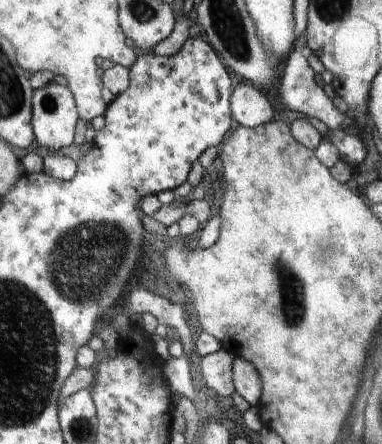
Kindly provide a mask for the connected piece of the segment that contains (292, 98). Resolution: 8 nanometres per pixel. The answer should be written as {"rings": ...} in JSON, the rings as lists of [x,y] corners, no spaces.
{"rings":[[[303,33],[301,37],[296,37],[293,51],[287,56],[287,64],[285,65],[285,71],[283,71],[283,77],[281,77],[281,85],[278,87],[280,94],[281,105],[289,107],[290,111],[296,111],[307,115],[307,117],[316,117],[327,125],[329,131],[341,128],[346,114],[339,113],[333,105],[333,101],[329,98],[322,87],[319,87],[315,82],[316,73],[311,69],[309,62],[307,61],[307,54],[304,49],[307,48],[306,33]]]}

